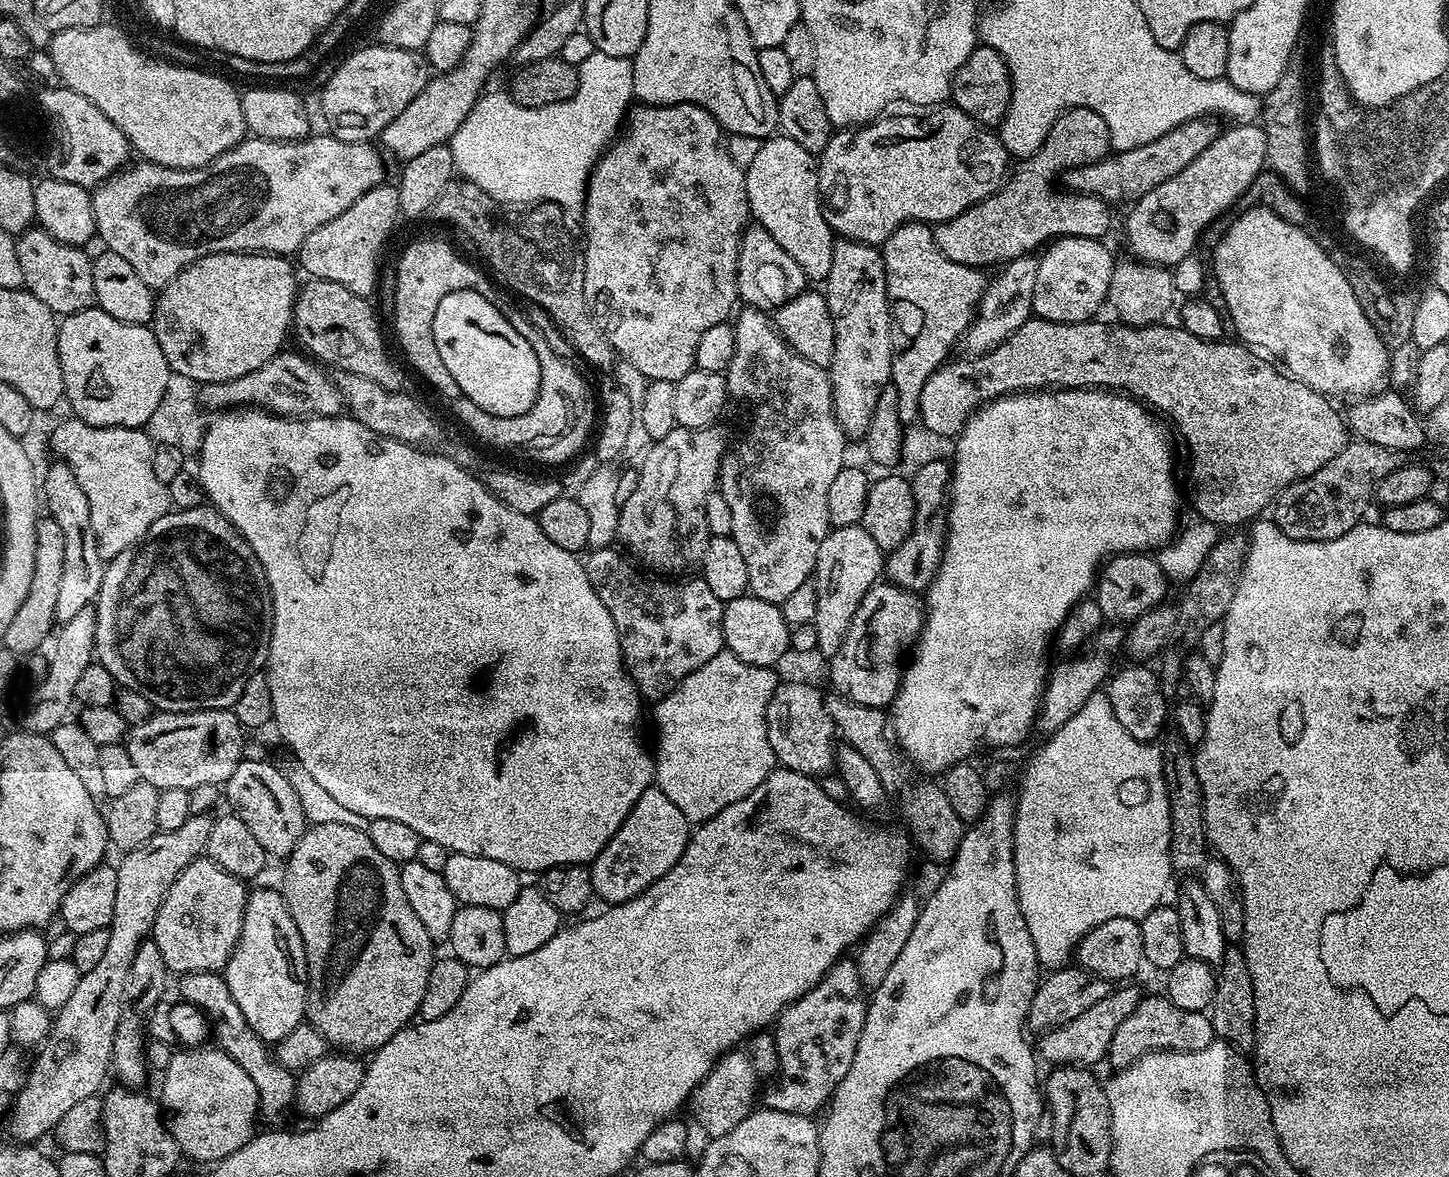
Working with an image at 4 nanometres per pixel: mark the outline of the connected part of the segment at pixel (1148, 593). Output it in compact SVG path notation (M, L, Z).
M1144 552L1117 554L1103 565L1094 585L1094 598L1102 610L1105 621L1116 626L1128 626L1142 614L1159 608L1169 599L1170 578L1158 566L1155 555Z

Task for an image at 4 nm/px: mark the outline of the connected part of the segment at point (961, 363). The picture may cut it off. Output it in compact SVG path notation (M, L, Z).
M1033 318L1018 326L993 352L968 358L972 360L953 359L941 364L937 372L930 374L926 386L922 386L921 423L940 436L952 438L964 429L964 423L977 408L1014 392L1099 388L1127 394L1167 417L1175 435L1184 439L1188 464L1192 467L1192 504L1201 521L1217 526L1255 521L1273 507L1284 484L1319 467L1344 444L1341 413L1332 405L1335 403L1301 380L1295 380L1251 347L1240 342L1227 344L1224 338L1203 340L1184 327L1171 328L1168 322L1151 324L1148 328L1111 323L1103 324L1096 318L1080 324L1059 324Z

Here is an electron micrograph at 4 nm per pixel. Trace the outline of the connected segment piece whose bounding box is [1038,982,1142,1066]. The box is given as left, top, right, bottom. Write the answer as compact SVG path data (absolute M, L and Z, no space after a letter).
M1128 982L1117 990L1109 991L1102 1002L1090 1006L1086 1014L1078 1014L1078 1018L1070 1018L1057 1028L1051 1028L1050 1031L1043 1033L1039 1037L1040 1048L1038 1044L1038 1056L1041 1061L1044 1060L1048 1066L1093 1066L1099 1060L1103 1061L1108 1054L1110 1038L1114 1038L1114 1030L1134 1014L1138 1002L1142 999L1142 992L1135 988L1135 983Z

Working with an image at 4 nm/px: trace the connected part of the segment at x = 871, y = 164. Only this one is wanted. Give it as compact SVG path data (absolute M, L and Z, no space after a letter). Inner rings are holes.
M936 106L923 114L912 114L916 116L892 115L851 130L837 131L819 157L816 173L820 209L837 237L882 246L894 230L911 220L929 226L946 223L972 204L978 204L999 191L1009 175L1010 157L999 135L970 118L970 114L960 108Z

